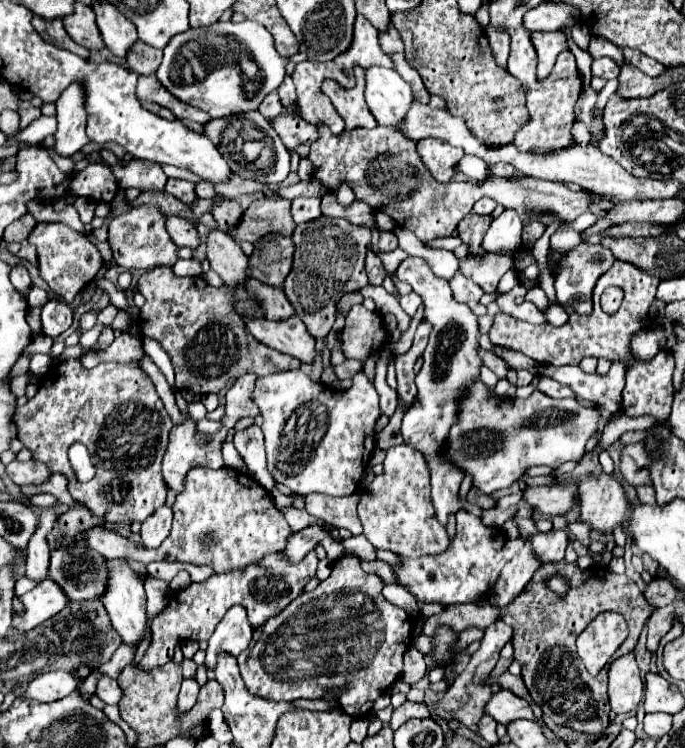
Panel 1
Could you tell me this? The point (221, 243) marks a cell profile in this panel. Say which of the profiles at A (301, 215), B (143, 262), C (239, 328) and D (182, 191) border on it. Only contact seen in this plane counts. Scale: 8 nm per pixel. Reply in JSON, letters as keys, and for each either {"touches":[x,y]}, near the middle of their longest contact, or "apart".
{"A":"apart","B":"apart","C":{"touches":[229,286]},"D":"apart"}

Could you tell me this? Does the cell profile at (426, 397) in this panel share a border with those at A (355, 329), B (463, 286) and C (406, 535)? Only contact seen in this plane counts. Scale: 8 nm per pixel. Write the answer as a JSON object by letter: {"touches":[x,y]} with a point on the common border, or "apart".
{"A":"apart","B":{"touches":[460,302]},"C":{"touches":[430,480]}}

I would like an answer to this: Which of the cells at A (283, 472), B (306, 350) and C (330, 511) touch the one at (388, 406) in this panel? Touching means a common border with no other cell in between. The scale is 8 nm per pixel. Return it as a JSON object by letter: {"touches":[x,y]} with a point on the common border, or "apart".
{"A":{"touches":[378,397]},"B":"apart","C":"apart"}

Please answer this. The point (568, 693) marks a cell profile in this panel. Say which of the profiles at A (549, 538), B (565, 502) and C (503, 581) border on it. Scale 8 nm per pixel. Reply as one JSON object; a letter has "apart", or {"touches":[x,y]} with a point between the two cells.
{"A":{"touches":[552,561]},"B":"apart","C":{"touches":[522,590]}}

